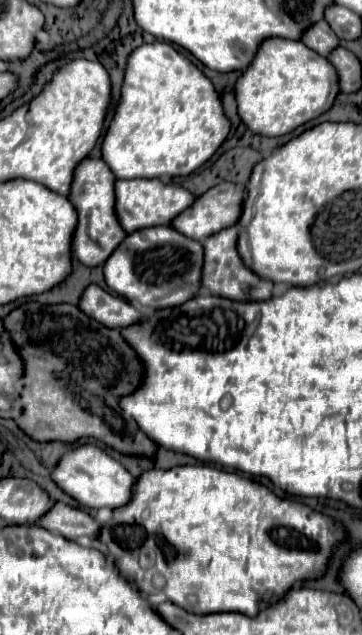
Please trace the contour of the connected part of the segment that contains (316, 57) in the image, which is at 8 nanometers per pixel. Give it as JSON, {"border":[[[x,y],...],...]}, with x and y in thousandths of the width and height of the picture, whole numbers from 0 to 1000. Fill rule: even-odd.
{"border":[[[785,60],[729,63],[707,94],[652,129],[657,180],[696,208],[724,214],[785,214],[823,198],[873,189],[923,167],[934,145],[928,107],[906,101],[906,91],[862,82],[834,66]]]}

